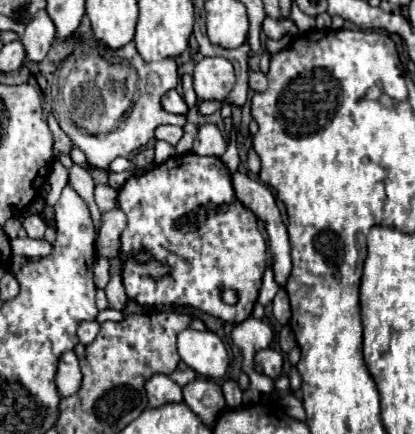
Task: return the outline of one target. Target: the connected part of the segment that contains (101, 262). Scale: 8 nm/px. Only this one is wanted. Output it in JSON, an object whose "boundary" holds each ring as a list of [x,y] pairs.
{"boundary":[[[98,257],[94,265],[94,285],[98,289],[104,289],[108,279],[110,279],[110,263],[104,257]]]}

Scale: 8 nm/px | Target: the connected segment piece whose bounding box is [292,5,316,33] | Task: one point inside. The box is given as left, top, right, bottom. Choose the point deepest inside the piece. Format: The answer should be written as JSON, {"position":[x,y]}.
{"position":[305,23]}

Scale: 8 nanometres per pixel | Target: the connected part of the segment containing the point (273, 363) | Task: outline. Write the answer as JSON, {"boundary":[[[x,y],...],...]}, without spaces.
{"boundary":[[[260,349],[260,351],[256,353],[254,361],[256,361],[258,365],[262,365],[262,369],[264,369],[264,373],[266,373],[268,377],[272,377],[272,379],[280,377],[284,359],[282,359],[282,355],[280,355],[278,351],[274,351],[274,349]]]}

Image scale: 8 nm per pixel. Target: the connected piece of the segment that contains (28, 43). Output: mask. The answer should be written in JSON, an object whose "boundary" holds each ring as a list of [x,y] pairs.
{"boundary":[[[42,9],[38,11],[26,25],[22,35],[22,43],[26,47],[26,61],[42,61],[50,51],[56,37],[56,27],[48,13]]]}

